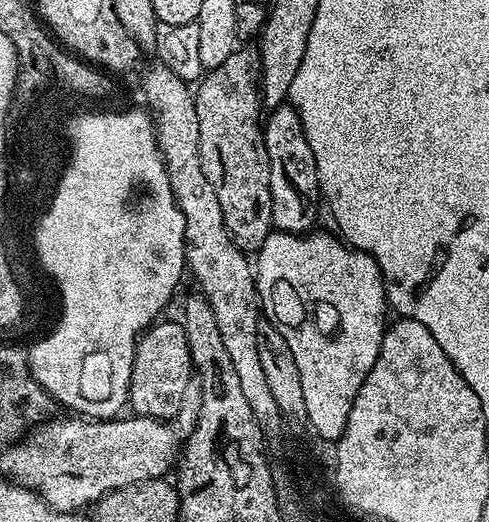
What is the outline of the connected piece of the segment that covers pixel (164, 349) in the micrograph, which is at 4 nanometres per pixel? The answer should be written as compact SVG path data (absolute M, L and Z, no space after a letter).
M163 322L148 327L135 344L129 407L135 415L171 421L184 410L183 398L187 390L193 387L193 368L182 322Z

